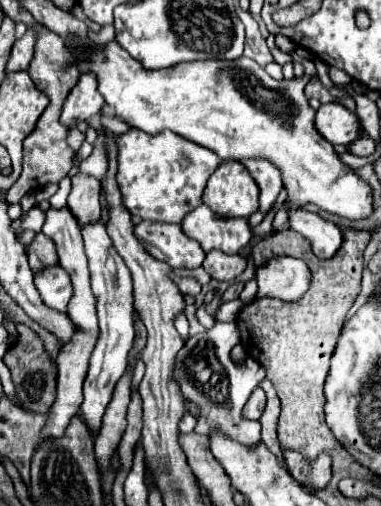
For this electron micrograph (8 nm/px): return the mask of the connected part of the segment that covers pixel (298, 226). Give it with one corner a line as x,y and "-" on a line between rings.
304,209
290,211
290,227
308,239
318,259
334,257
338,253
338,247
344,243
344,235
334,223
328,223
316,213
308,213

